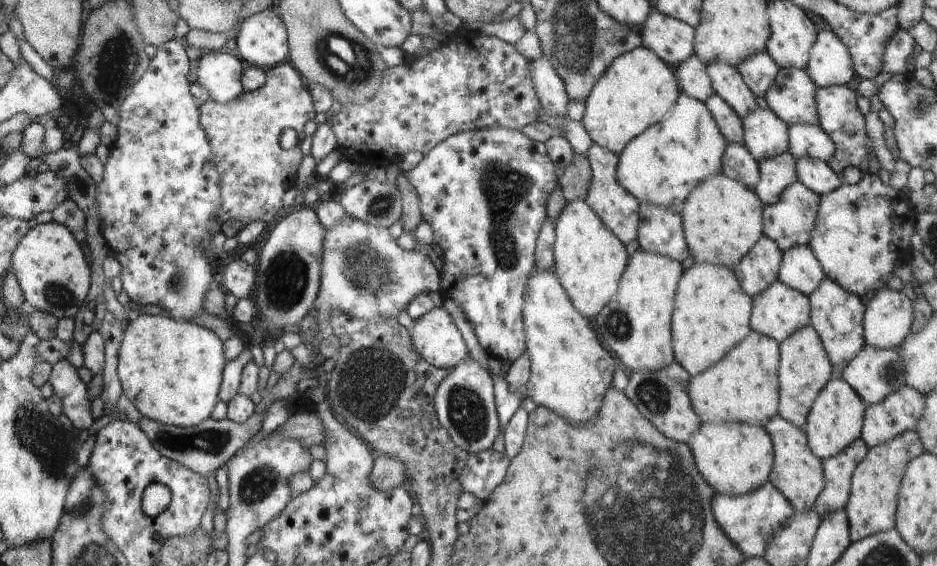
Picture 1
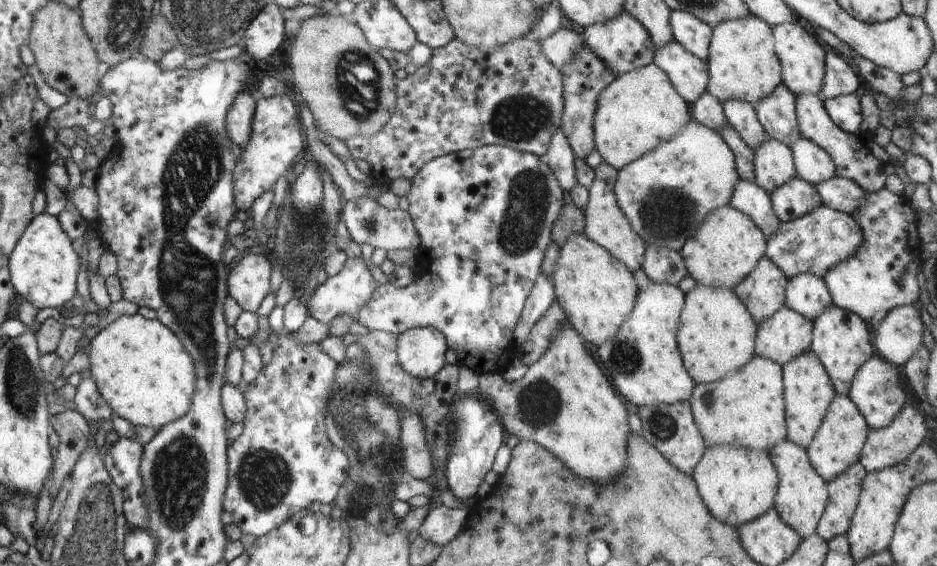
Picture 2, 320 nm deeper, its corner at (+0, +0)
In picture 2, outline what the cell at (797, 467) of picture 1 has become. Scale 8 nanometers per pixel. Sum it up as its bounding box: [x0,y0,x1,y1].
[768,438,829,539]

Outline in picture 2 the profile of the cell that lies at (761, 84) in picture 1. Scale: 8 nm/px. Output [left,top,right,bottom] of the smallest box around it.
[755,83,800,148]

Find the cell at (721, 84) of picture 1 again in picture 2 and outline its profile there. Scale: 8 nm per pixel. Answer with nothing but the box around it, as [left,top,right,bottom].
[722,99,770,151]

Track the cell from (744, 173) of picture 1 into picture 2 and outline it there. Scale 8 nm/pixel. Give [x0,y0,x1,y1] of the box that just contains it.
[729,179,781,238]

